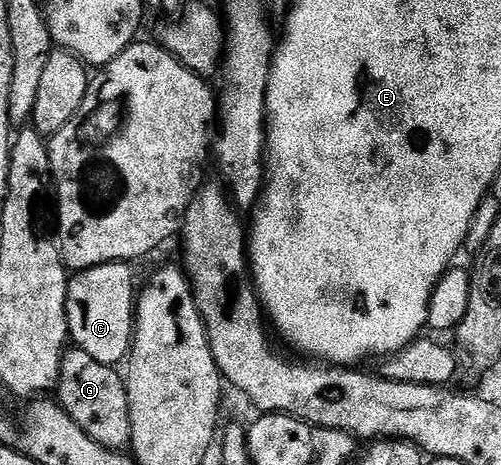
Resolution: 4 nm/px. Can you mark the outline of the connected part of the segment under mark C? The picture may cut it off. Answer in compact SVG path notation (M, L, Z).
M127 261L102 263L72 274L67 285L67 333L70 342L78 350L89 353L89 357L101 361L101 365L115 367L122 364L131 353L131 340L135 329L135 304L137 302L137 283L135 287L135 275L131 272L131 267L132 264Z

